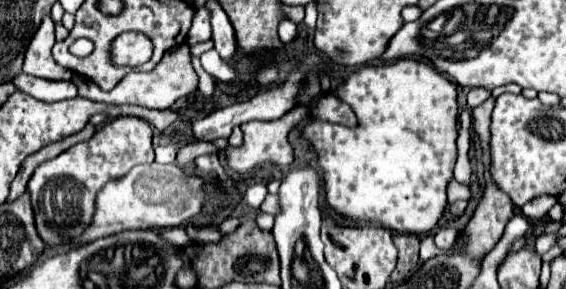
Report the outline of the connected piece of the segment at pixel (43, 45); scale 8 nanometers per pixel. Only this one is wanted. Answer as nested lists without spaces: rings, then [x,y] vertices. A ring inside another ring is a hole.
[[[45,17],[39,31],[33,35],[27,53],[25,53],[25,63],[23,71],[27,75],[43,77],[43,79],[71,79],[73,71],[67,71],[65,67],[59,67],[51,55],[51,47],[55,45],[55,23],[51,17]]]

